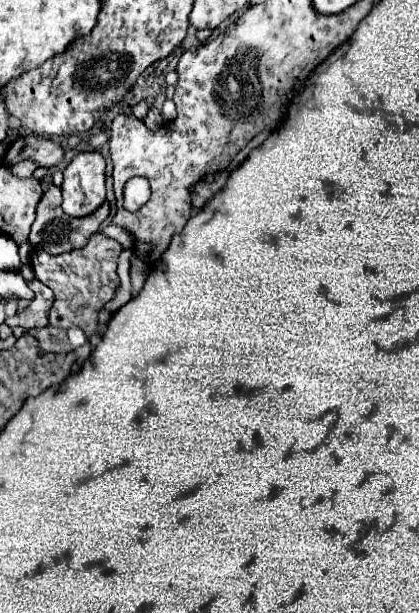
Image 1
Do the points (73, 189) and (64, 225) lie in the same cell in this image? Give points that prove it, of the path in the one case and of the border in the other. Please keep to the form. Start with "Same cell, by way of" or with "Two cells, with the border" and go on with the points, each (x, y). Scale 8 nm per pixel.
Two cells, with the border (61, 187), (62, 208), (71, 217), (86, 217), (94, 213), (106, 202)

